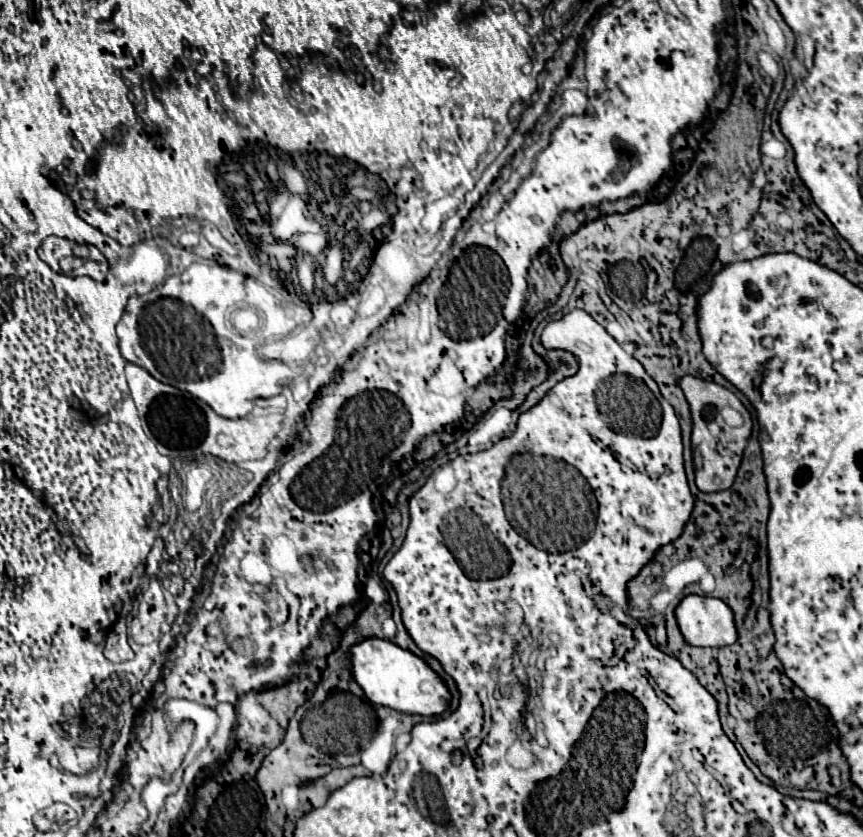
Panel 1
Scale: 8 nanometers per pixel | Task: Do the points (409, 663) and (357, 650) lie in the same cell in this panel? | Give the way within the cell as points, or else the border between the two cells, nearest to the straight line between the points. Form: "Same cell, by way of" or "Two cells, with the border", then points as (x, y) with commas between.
Same cell, by way of (379, 670)

